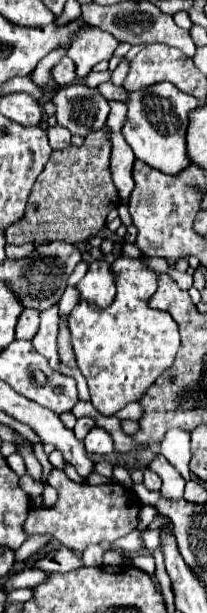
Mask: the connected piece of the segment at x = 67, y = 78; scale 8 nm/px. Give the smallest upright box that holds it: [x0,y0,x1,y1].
[52,56,76,88]

